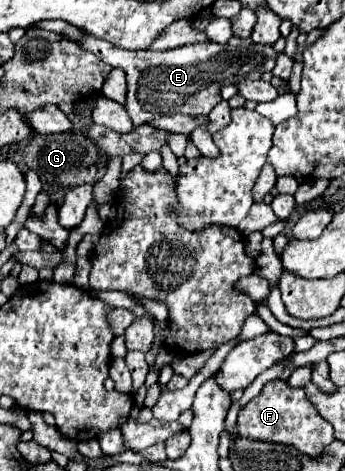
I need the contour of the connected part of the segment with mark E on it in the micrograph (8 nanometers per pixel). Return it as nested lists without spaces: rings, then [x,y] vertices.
[[[79,29],[79,31],[81,31],[81,39],[77,41],[79,47],[95,53],[107,65],[119,67],[127,73],[129,91],[127,91],[125,109],[133,121],[133,127],[149,123],[155,117],[169,117],[177,113],[207,117],[211,109],[221,101],[223,85],[229,85],[241,79],[259,79],[265,71],[271,71],[275,67],[275,55],[277,55],[277,51],[271,45],[259,45],[259,43],[253,43],[251,39],[241,39],[241,37],[231,37],[229,43],[199,43],[199,45],[185,45],[171,51],[127,51],[87,33],[85,29]]]

